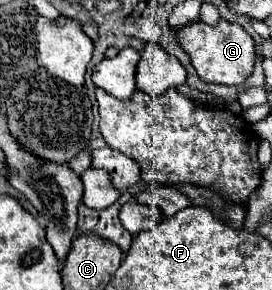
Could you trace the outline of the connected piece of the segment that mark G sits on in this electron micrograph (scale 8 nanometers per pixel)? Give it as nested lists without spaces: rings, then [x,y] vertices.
[[[219,19],[217,25],[207,23],[189,23],[177,29],[179,45],[191,55],[191,61],[199,73],[199,77],[207,83],[221,83],[221,85],[241,85],[253,73],[255,65],[255,41],[253,37],[235,23]]]

